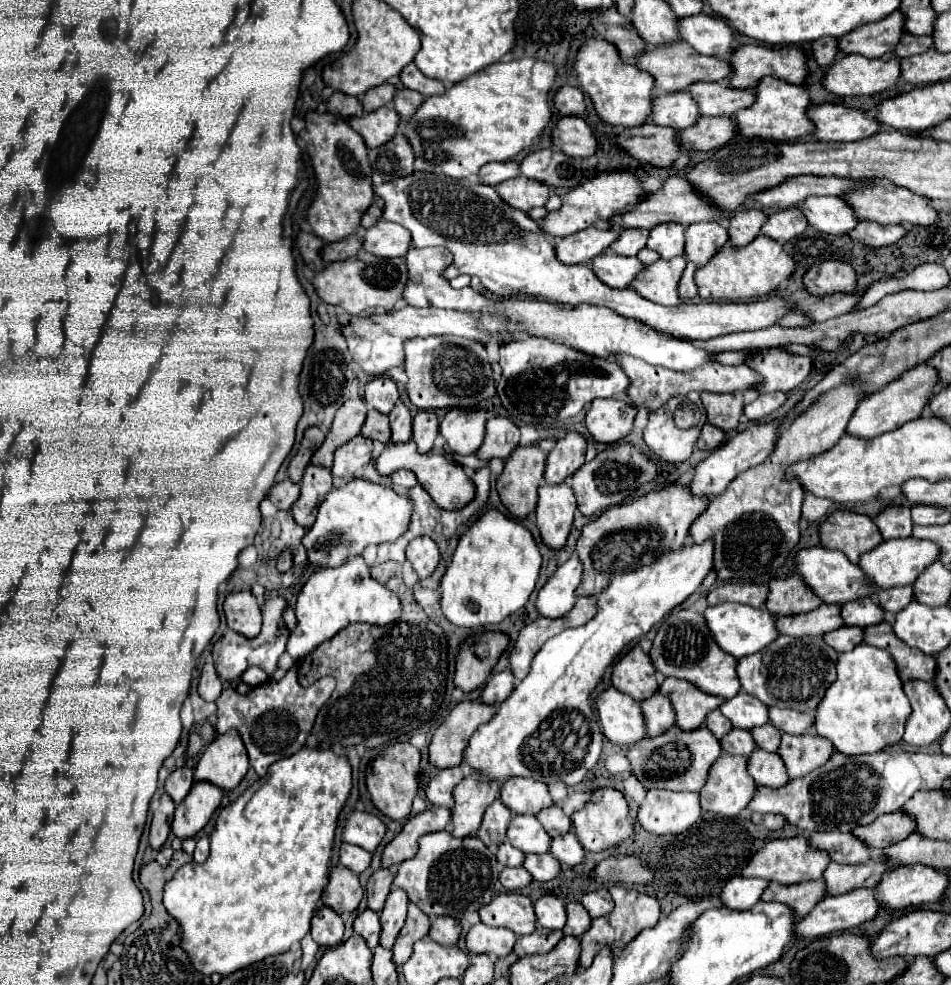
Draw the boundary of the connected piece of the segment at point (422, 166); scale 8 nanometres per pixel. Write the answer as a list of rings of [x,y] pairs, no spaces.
[[[533,57],[499,61],[491,67],[467,77],[463,83],[453,85],[443,95],[435,95],[423,101],[411,121],[405,123],[405,135],[415,149],[415,169],[427,173],[439,173],[453,179],[467,179],[477,175],[489,161],[511,161],[545,131],[553,117],[551,93],[555,89],[557,69],[547,61]]]

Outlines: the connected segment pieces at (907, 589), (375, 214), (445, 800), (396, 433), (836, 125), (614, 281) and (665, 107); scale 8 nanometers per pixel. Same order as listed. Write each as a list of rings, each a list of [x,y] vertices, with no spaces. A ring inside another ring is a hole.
[[[903,585],[903,587],[891,587],[891,589],[881,589],[877,591],[877,601],[879,605],[889,611],[889,613],[899,613],[913,601],[913,587]]]
[[[377,197],[375,203],[373,203],[373,205],[367,209],[367,213],[363,215],[363,227],[365,227],[365,229],[373,227],[373,225],[381,219],[381,213],[383,213],[383,199]]]
[[[451,767],[439,771],[427,785],[427,799],[437,807],[453,807],[453,787],[463,779],[461,767]]]
[[[399,403],[393,407],[393,411],[389,413],[389,421],[391,421],[391,441],[393,443],[407,443],[411,439],[411,411]]]
[[[833,103],[811,107],[809,117],[815,123],[813,139],[817,141],[859,141],[859,139],[867,139],[875,135],[881,129],[881,123],[877,123],[877,119],[873,117],[867,117],[865,111],[843,107],[843,105],[833,105]]]
[[[603,253],[591,261],[591,267],[603,283],[615,289],[625,289],[631,285],[635,275],[643,271],[643,263],[637,257],[621,257],[615,253]]]
[[[681,91],[675,95],[655,97],[651,121],[657,125],[665,125],[665,127],[687,129],[697,123],[699,115],[701,113],[699,113],[695,99],[687,91]]]

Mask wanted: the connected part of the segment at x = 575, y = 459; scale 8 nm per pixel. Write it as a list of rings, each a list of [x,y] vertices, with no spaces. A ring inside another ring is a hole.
[[[567,433],[547,455],[547,467],[543,475],[545,481],[551,485],[563,483],[585,463],[585,451],[587,441],[579,433]]]

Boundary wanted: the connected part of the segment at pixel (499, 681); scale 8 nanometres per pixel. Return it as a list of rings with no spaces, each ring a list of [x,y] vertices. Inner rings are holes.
[[[505,669],[505,671],[501,671],[501,673],[495,673],[489,681],[487,681],[487,685],[485,685],[485,689],[483,689],[483,701],[485,703],[489,703],[489,705],[495,705],[495,707],[499,707],[509,695],[511,695],[511,691],[515,689],[515,677],[511,675],[511,671],[509,669]]]

